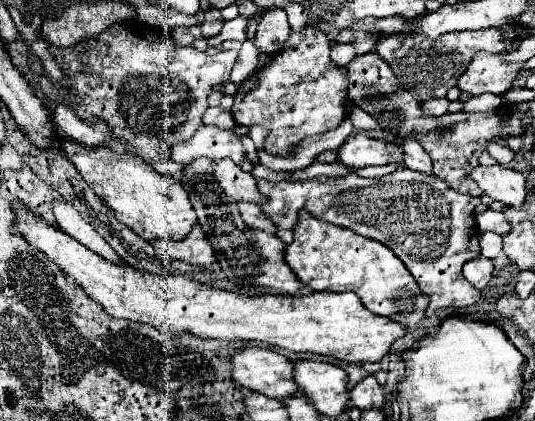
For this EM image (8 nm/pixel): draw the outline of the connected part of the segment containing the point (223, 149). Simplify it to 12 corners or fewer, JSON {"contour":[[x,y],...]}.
{"contour":[[202,125],[174,145],[172,159],[228,157],[240,165],[244,147],[234,131]]}

